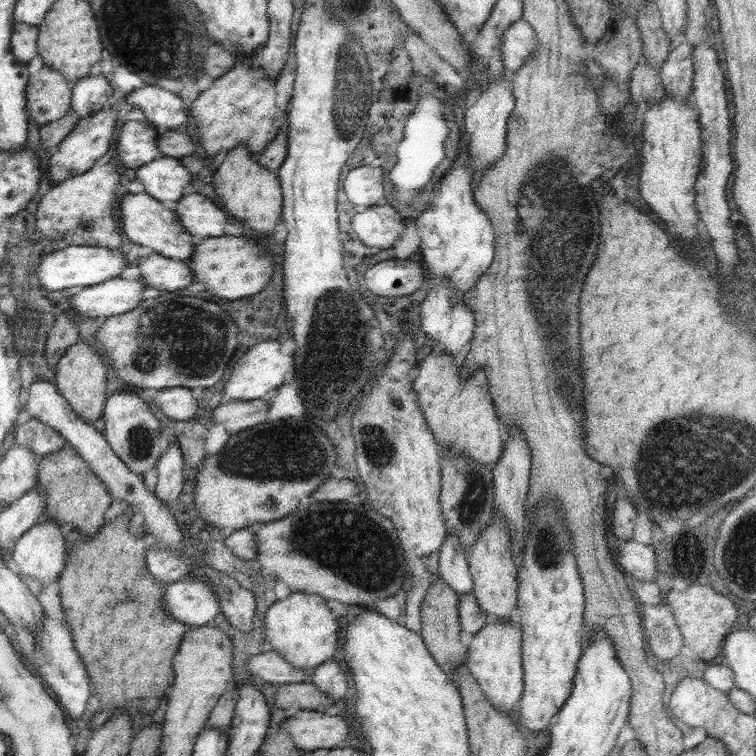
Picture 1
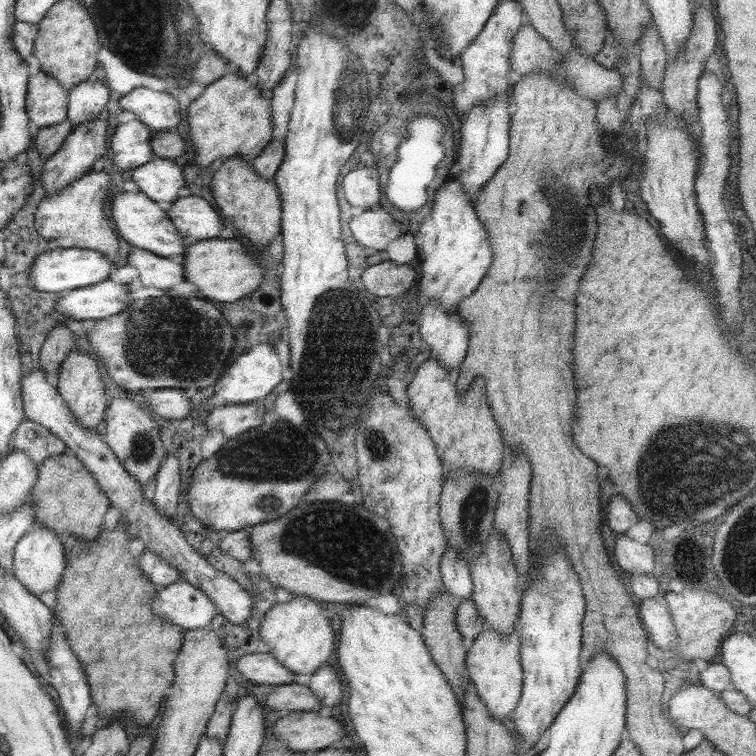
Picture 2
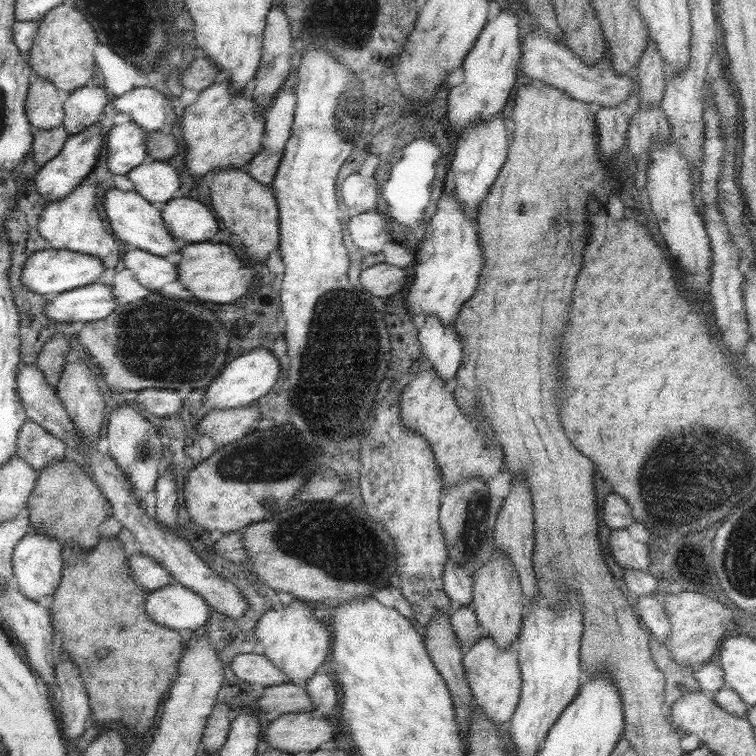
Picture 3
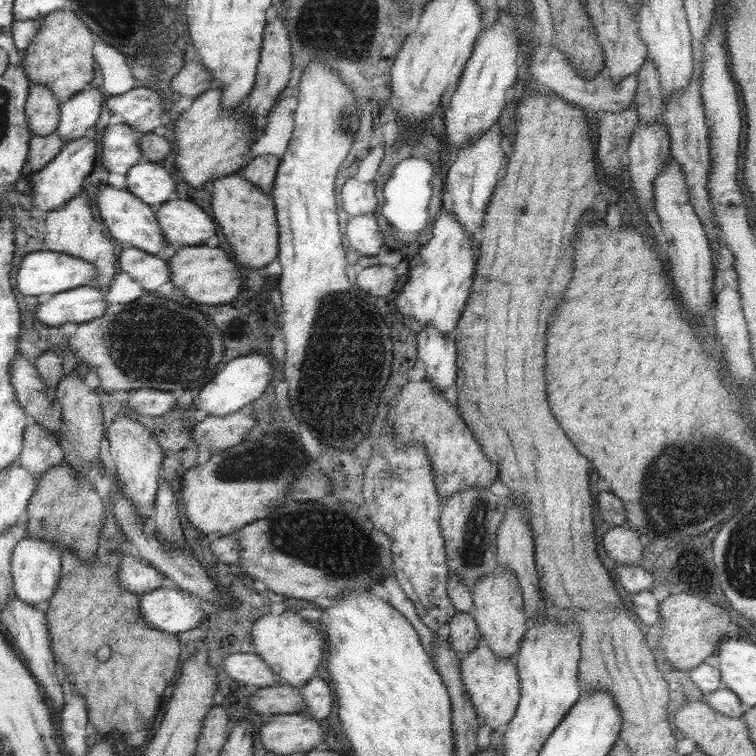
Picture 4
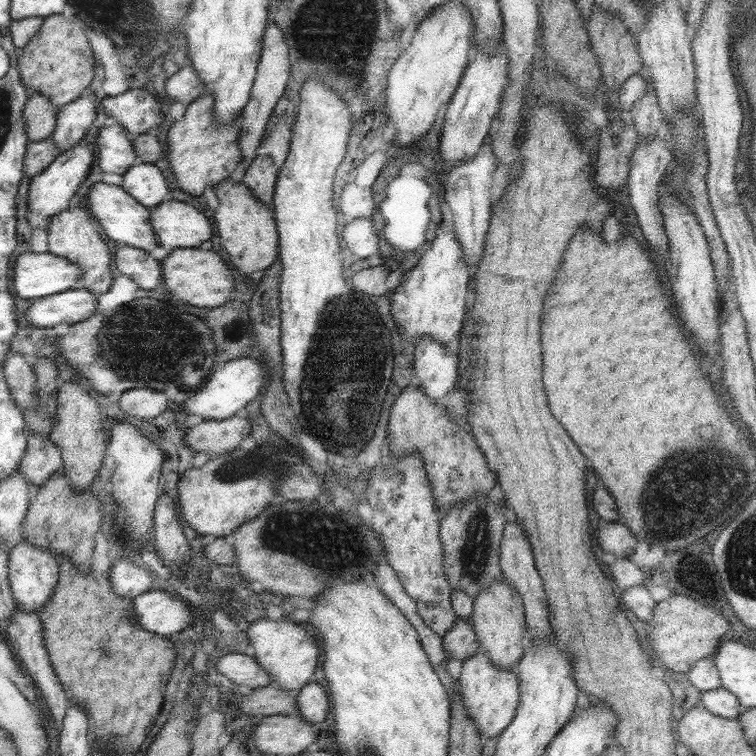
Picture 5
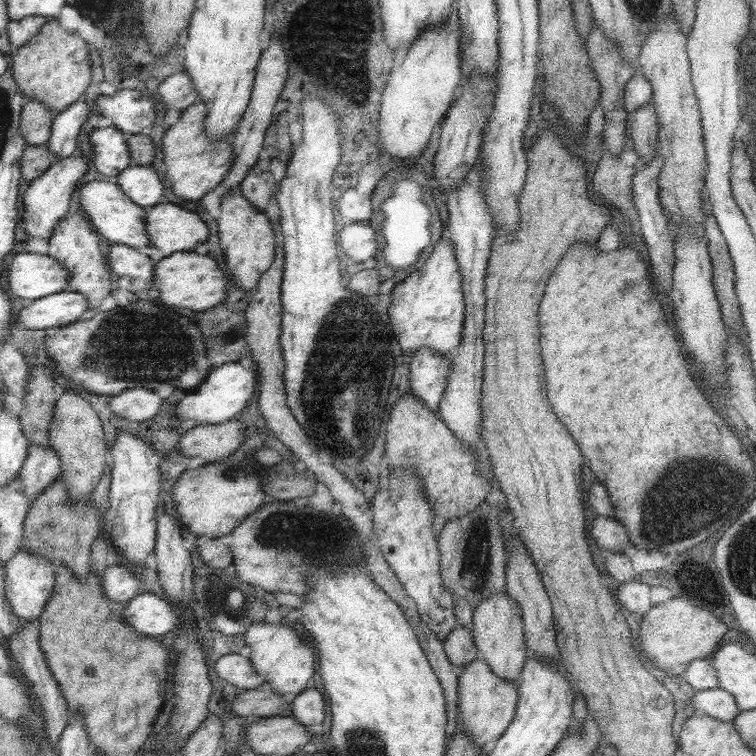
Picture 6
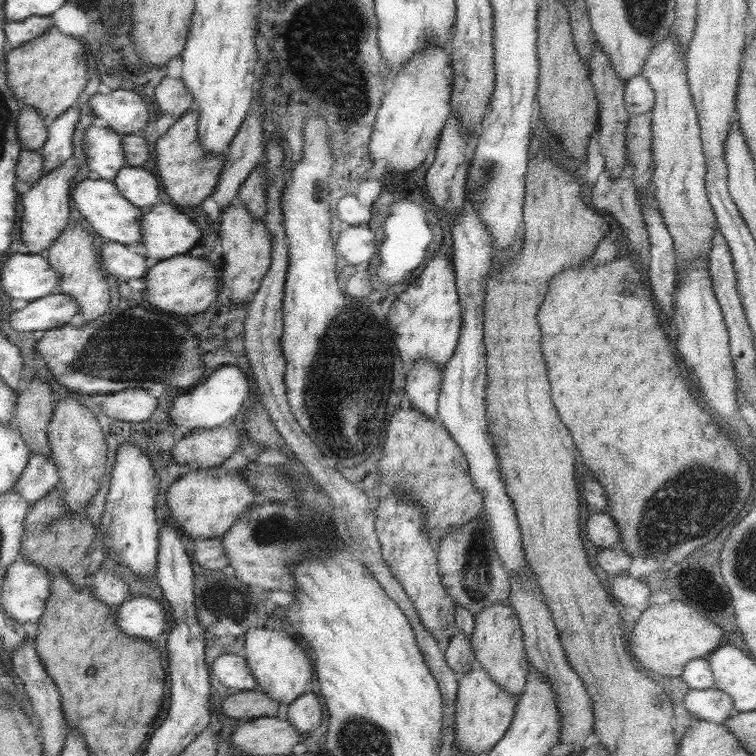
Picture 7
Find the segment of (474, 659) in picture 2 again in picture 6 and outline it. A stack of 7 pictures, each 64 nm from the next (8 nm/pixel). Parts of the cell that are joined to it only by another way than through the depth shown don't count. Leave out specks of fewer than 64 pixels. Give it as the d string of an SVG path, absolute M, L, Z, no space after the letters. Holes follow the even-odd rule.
M477 656L467 666L456 680L456 711L462 730L476 748L487 742L495 742L513 718L517 700L517 688L512 682L507 682L495 676L484 660Z

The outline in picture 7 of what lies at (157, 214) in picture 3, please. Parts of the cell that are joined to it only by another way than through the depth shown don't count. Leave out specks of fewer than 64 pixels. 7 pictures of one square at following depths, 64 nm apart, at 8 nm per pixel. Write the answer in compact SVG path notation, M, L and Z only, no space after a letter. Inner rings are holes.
M83 179L75 185L70 196L75 210L93 228L95 237L100 242L116 242L124 245L140 243L140 219L143 211L127 202L112 181Z

